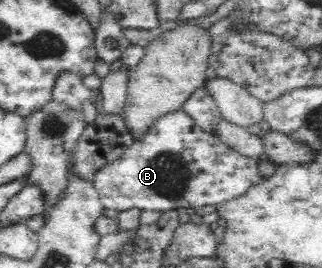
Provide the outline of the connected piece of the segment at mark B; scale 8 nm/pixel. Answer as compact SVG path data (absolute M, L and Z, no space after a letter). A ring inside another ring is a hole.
M183 110L167 113L156 120L148 133L134 141L121 159L102 166L93 177L93 187L99 194L100 202L106 209L118 212L138 209L142 211L164 212L171 210L194 210L204 206L216 206L232 198L241 197L246 191L260 186L266 181L258 171L259 161L233 151L214 135L196 125Z

